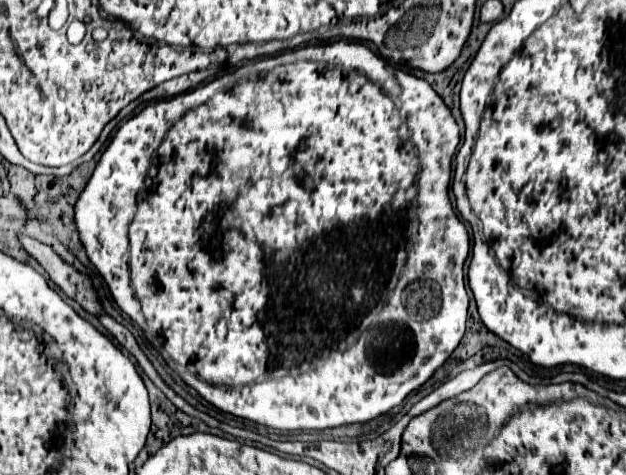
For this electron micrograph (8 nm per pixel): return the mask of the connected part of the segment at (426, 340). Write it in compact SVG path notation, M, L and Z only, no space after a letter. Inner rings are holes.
M337 39L325 44L308 44L305 47L282 52L276 57L266 57L254 63L246 63L244 67L239 66L236 71L229 72L228 75L222 75L206 85L200 85L192 91L176 95L174 99L156 101L144 107L136 117L126 121L118 129L118 133L114 135L106 151L102 153L98 167L94 169L86 189L76 201L76 207L74 207L76 225L80 231L80 241L84 243L90 261L94 263L98 273L104 277L120 309L138 323L154 345L162 347L160 351L172 357L176 365L174 371L178 371L178 375L214 407L226 413L256 421L260 425L286 429L286 431L326 429L326 427L340 427L350 423L364 423L364 421L376 419L382 413L388 413L392 407L400 405L402 399L412 389L428 381L432 373L458 347L462 335L465 334L468 293L464 280L464 261L468 257L470 239L464 223L462 227L458 225L456 221L458 217L448 197L450 171L452 171L452 161L458 141L460 141L460 133L458 133L456 121L452 119L450 109L424 79L418 79L398 69L390 69L382 56L364 47L364 44L359 41L349 42ZM414 143L416 143L418 159L412 155ZM414 199L416 199L416 233L412 235L412 247L410 247L410 227L414 227L414 207L412 207ZM298 227L300 227L300 233L308 233L308 235L298 237ZM406 227L408 227L410 251L406 247ZM310 229L314 229L314 259L290 259L292 255L290 247L294 245L296 245L294 249L296 257L302 251L312 255ZM272 363L282 366L274 367L273 375L268 375L272 369Z

